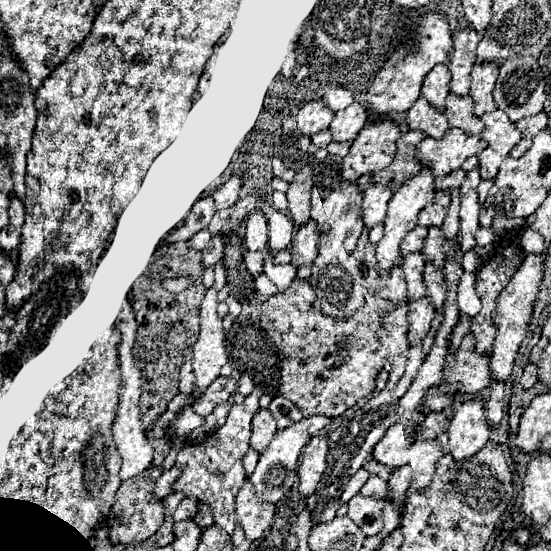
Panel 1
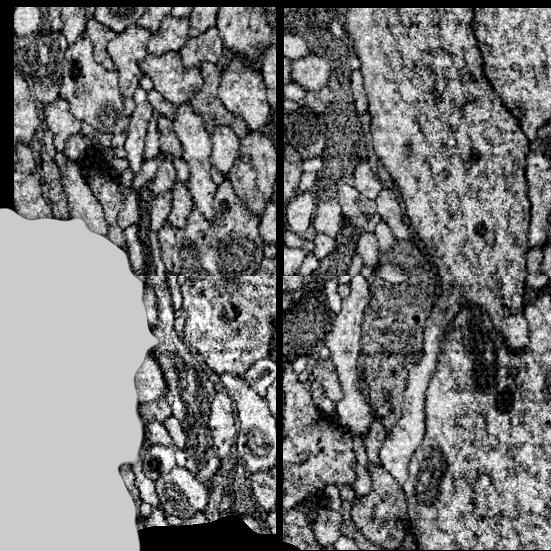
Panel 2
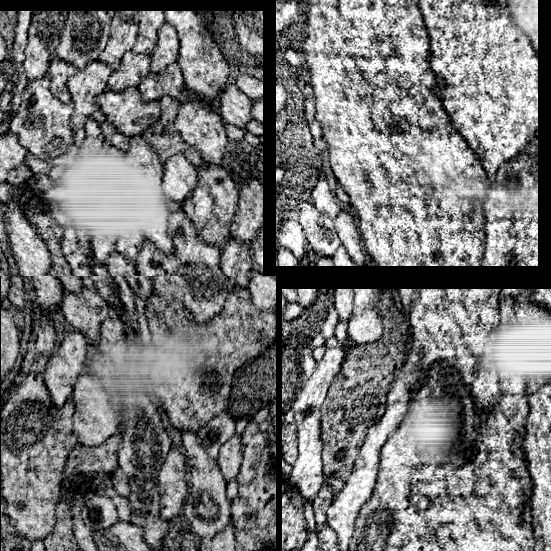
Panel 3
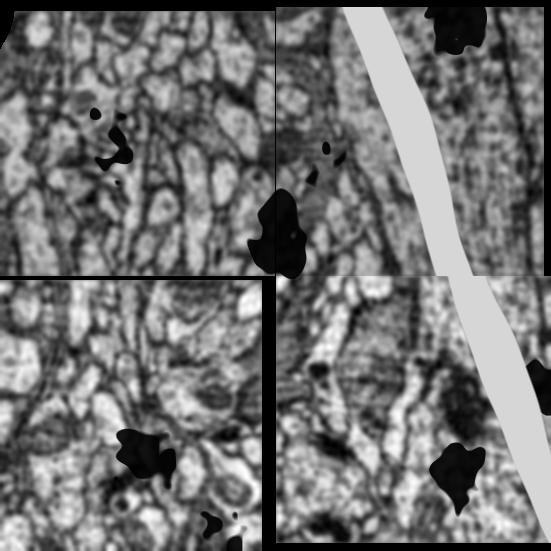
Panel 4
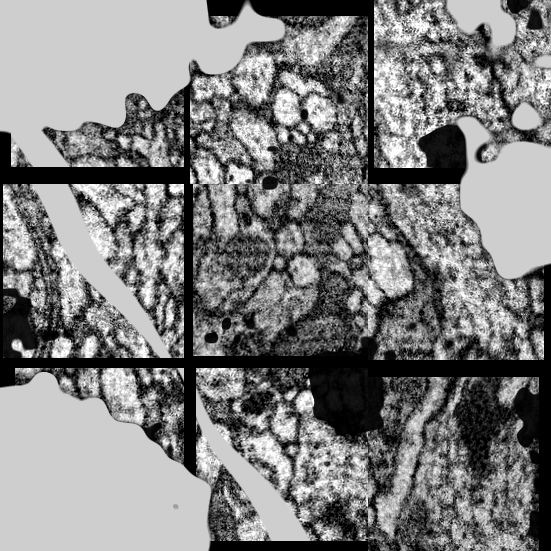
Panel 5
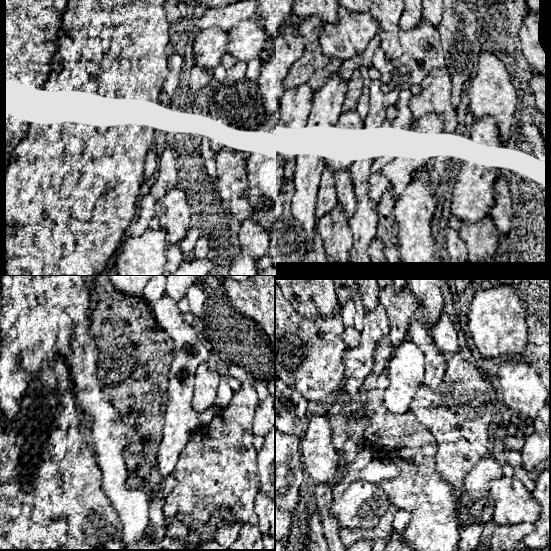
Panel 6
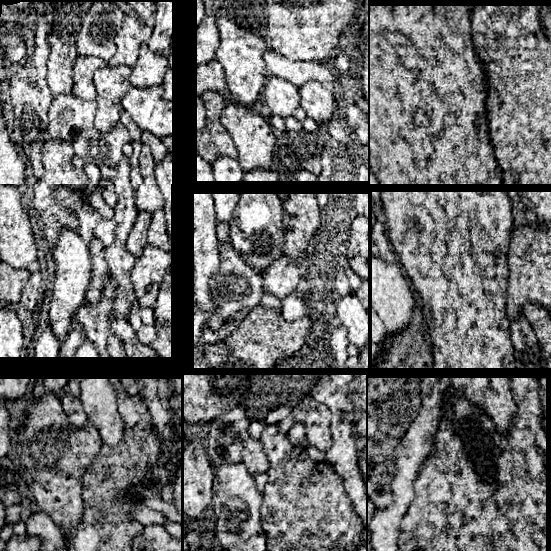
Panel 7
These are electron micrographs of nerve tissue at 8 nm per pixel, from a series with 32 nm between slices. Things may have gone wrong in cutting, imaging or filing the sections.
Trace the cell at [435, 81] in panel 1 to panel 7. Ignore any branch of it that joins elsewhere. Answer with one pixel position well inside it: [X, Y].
[206, 40]

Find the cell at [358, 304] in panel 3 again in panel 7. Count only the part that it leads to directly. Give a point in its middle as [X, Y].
[390, 294]

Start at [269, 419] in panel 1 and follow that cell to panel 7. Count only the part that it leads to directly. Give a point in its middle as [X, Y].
[254, 456]

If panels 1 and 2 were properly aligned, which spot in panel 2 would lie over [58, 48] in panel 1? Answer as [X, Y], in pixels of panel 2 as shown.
[511, 94]

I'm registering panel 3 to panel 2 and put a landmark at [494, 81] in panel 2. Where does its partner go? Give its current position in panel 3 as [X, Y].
[453, 115]

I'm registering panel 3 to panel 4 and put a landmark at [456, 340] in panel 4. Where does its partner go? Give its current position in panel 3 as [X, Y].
[451, 351]

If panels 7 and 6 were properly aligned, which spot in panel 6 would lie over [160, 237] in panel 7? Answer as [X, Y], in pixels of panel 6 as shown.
[323, 201]

